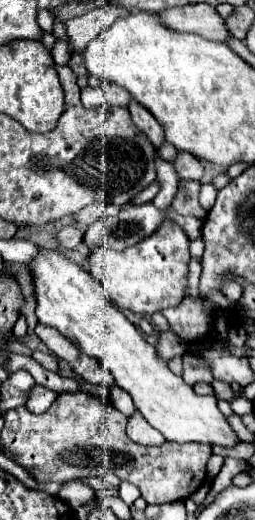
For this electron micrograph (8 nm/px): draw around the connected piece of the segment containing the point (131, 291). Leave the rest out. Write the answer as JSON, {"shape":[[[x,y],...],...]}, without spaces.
{"shape":[[[164,222],[152,236],[126,250],[113,252],[105,244],[93,250],[88,256],[90,274],[102,284],[116,308],[132,310],[136,314],[154,314],[180,304],[184,298],[190,262],[188,244],[190,240],[182,228],[172,228],[170,222]]]}

